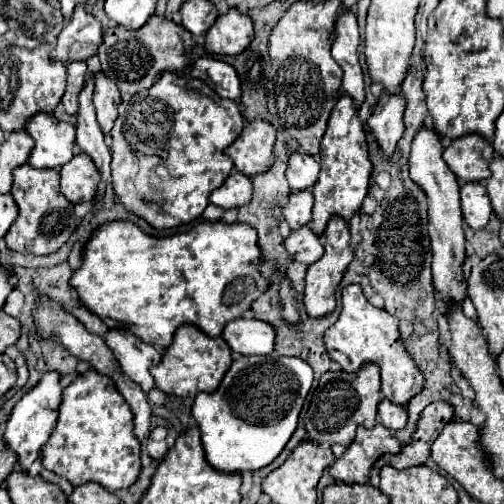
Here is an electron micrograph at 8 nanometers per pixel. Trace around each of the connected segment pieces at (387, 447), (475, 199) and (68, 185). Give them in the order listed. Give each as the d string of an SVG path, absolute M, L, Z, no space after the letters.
M376 424L374 428L358 428L356 438L346 448L342 458L338 458L330 468L330 476L340 482L348 484L364 484L370 478L372 464L386 452L396 454L400 452L402 444L398 438L384 428L382 424Z
M464 184L460 196L462 196L464 222L472 230L482 230L492 214L492 204L486 188L482 184Z
M86 154L74 156L68 164L62 166L60 176L62 176L62 182L60 182L62 194L72 204L90 202L92 196L96 194L100 174L98 174L96 166L92 164L90 156L86 156Z

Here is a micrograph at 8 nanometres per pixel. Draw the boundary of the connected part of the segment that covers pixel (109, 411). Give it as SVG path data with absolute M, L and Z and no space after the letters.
M94 368L80 374L68 388L64 388L58 424L42 448L42 464L58 476L70 480L72 486L92 480L102 484L110 492L132 486L140 474L140 442L132 432L132 418L132 410L128 408L126 400L116 392L116 386L108 376L96 372Z

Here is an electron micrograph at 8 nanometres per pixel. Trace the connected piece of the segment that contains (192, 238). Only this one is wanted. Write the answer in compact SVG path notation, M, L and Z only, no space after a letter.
M116 220L104 224L90 236L84 246L82 266L72 274L70 284L78 290L82 304L88 306L90 312L98 314L108 328L120 324L132 326L132 332L136 332L136 336L152 346L168 348L172 344L176 328L190 322L202 328L210 338L222 334L228 346L238 354L270 354L276 344L274 326L256 318L242 318L244 312L252 308L252 302L270 288L270 280L260 274L260 262L262 250L258 246L258 232L244 222L226 224L222 220L204 220L186 232L156 238L144 234L130 220Z

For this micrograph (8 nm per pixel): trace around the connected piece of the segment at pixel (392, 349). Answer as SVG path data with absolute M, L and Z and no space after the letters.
M348 284L342 290L342 312L338 322L324 332L324 344L334 362L340 364L346 372L356 372L366 360L376 362L382 374L382 394L394 404L406 404L414 394L424 388L424 376L416 368L414 360L404 352L400 344L396 318L386 310L372 306L362 294L360 284Z

